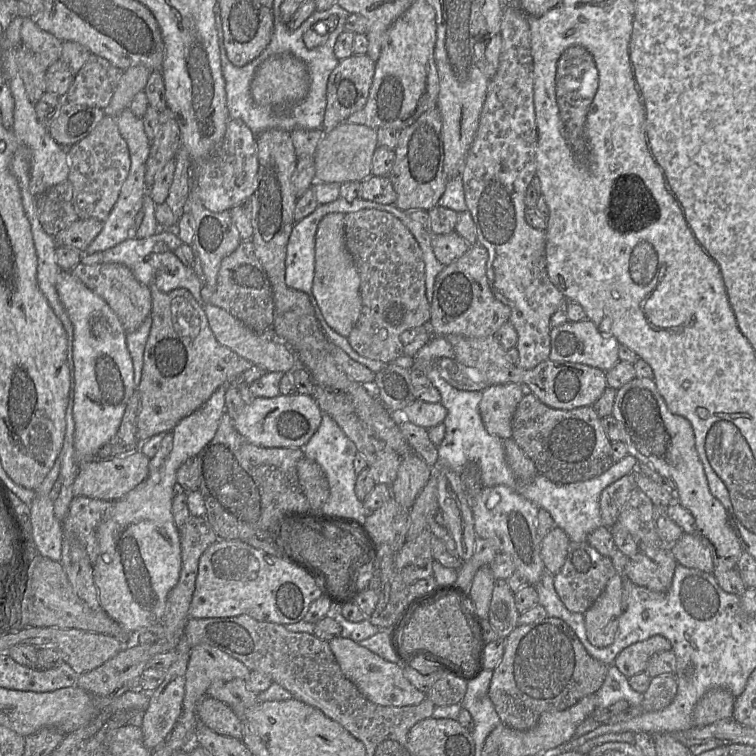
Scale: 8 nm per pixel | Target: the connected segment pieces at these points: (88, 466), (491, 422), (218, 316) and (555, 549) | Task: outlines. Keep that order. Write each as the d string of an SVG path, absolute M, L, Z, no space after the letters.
M136 450L111 459L92 459L82 463L72 485L73 497L84 496L101 500L118 500L148 477L149 460L140 450Z
M517 383L491 385L483 391L479 412L489 434L502 440L512 437L512 418L523 396Z
M205 304L204 309L209 326L217 341L253 363L253 365L260 366L267 372L282 372L284 374L289 374L298 365L292 349L285 342L275 338L274 335L264 336L253 332L239 319L220 307Z
M558 526L541 540L541 558L545 569L552 575L557 574L564 565L570 541L565 531Z

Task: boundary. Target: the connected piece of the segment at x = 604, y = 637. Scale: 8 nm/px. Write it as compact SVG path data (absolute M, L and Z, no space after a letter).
M619 574L614 575L607 583L603 593L584 613L587 639L595 647L605 648L614 642L622 614L623 578L624 576Z

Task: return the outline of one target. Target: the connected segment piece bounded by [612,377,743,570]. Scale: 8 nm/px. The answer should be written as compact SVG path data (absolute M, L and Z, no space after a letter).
M635 377L616 391L612 416L624 428L623 442L626 444L628 454L635 457L639 463L649 465L661 476L669 478L676 483L676 501L693 515L696 522L696 534L710 549L714 569L729 570L736 568L743 552L742 546L732 528L732 521L726 509L712 495L709 489L707 477L695 447L695 437L691 423L683 416L670 412L653 379L638 377Z

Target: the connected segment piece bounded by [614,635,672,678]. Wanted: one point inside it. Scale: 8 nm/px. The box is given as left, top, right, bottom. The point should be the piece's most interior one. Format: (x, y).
(632, 660)

